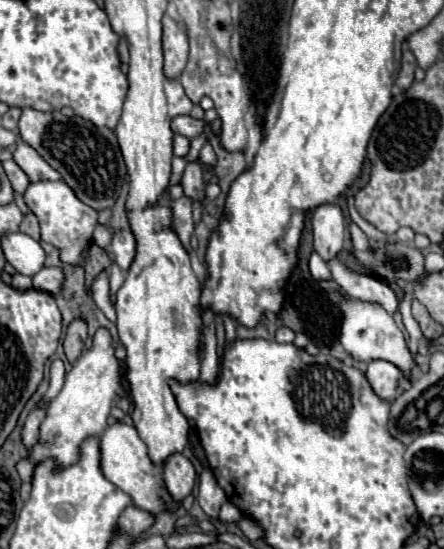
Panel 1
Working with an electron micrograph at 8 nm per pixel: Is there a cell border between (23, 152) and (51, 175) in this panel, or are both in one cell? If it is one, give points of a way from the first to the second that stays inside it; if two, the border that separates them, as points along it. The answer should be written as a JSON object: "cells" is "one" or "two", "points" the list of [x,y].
{"cells":"one","points":[[39,163]]}

